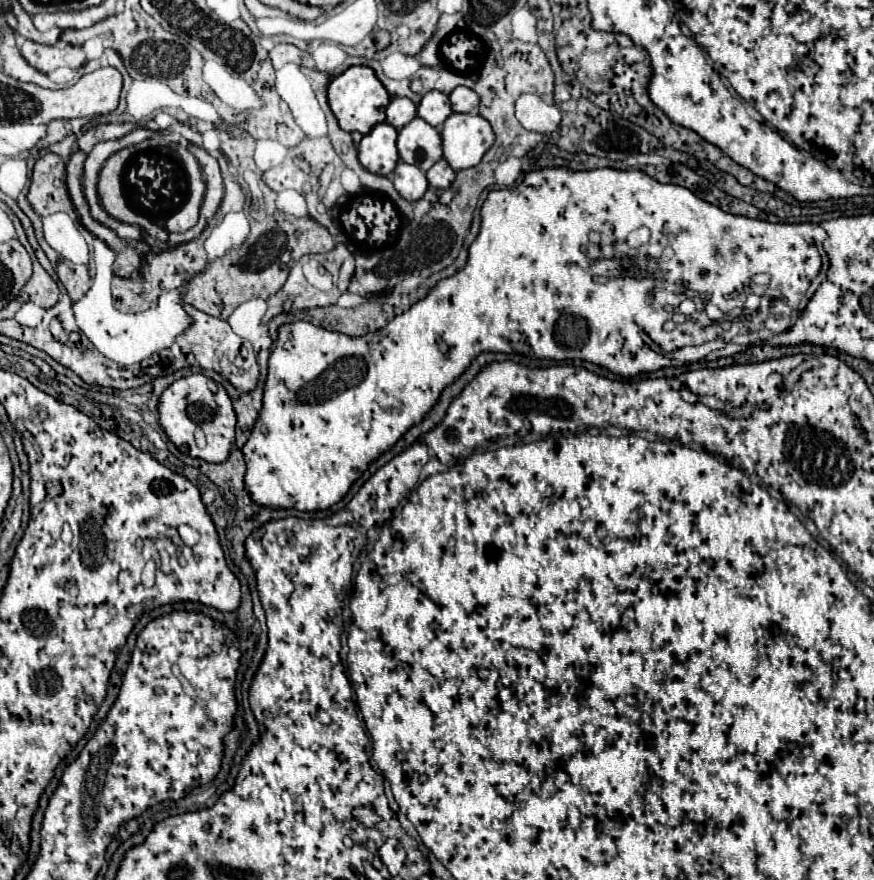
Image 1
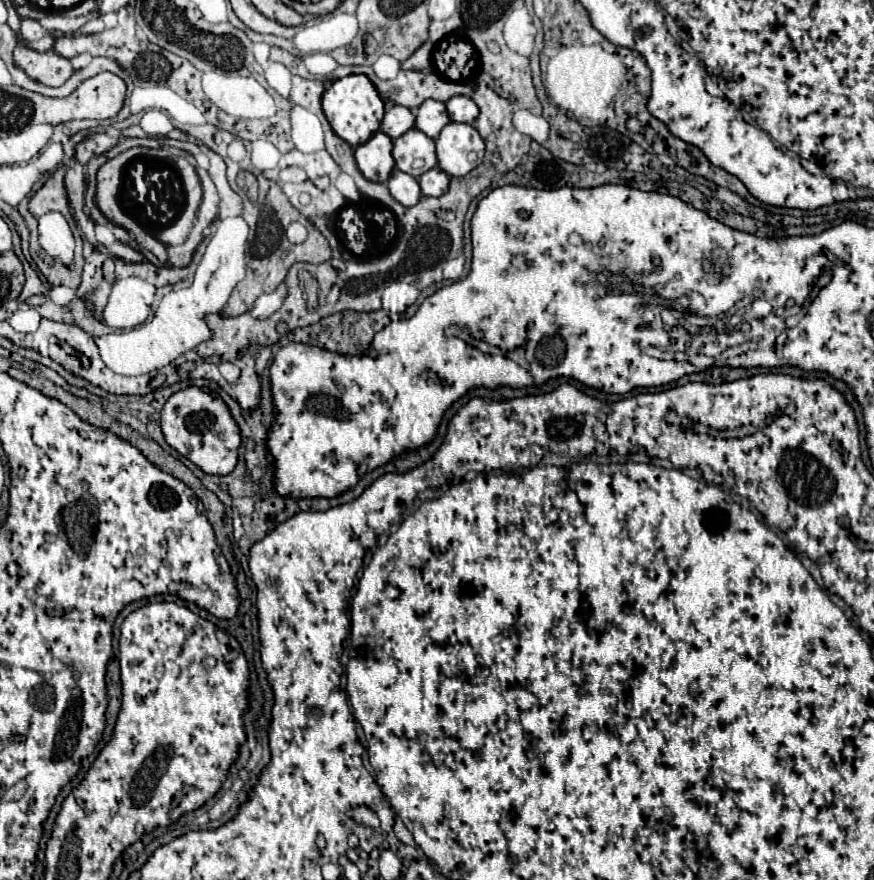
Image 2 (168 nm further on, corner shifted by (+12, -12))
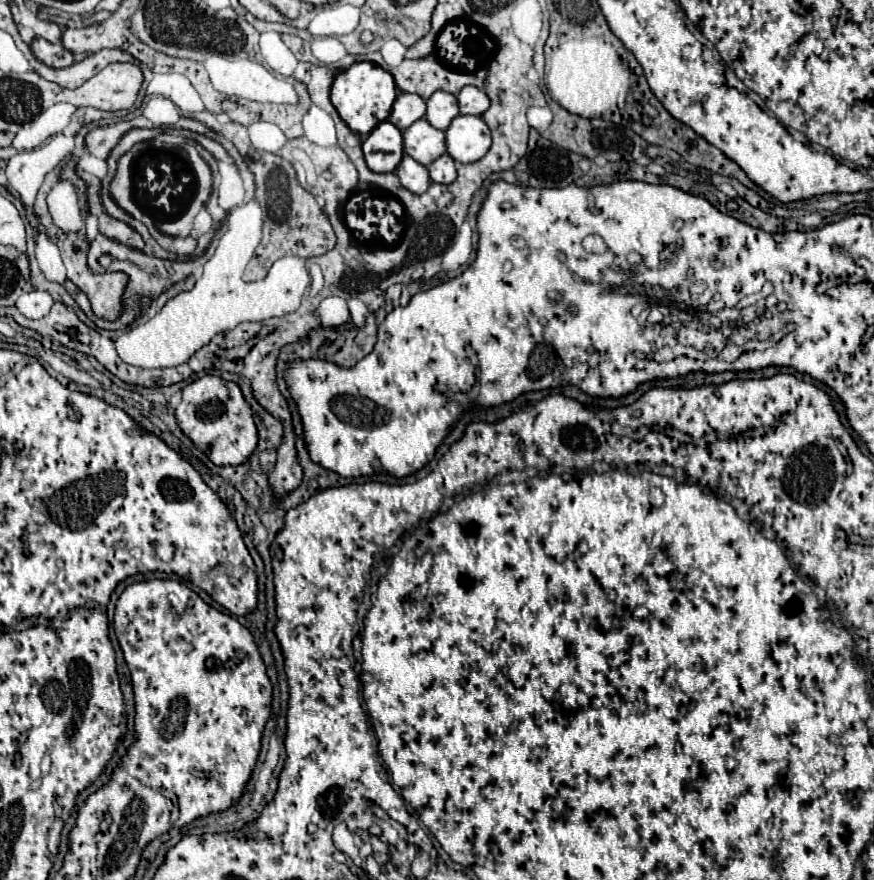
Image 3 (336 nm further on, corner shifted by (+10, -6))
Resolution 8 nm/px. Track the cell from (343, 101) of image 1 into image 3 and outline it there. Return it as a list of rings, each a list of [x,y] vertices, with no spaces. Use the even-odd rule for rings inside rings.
[[[369,61],[353,63],[349,69],[337,73],[331,89],[331,101],[337,113],[349,125],[349,129],[353,129],[359,135],[371,133],[381,121],[385,121],[391,115],[395,97],[397,97],[397,87],[395,87],[393,75]]]

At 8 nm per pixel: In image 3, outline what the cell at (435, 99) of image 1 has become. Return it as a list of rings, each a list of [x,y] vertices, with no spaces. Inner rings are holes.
[[[435,91],[427,99],[427,113],[425,119],[437,127],[437,129],[447,129],[449,123],[459,115],[457,111],[457,97],[447,91]]]

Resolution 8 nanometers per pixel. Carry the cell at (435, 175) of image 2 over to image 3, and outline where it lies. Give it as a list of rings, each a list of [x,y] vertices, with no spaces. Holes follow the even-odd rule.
[[[441,155],[437,161],[433,161],[429,165],[429,175],[431,175],[431,181],[435,183],[453,183],[455,177],[457,177],[457,171],[455,171],[455,161],[451,155]]]

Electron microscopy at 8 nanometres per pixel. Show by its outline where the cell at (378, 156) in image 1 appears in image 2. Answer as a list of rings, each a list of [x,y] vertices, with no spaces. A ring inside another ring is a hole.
[[[377,131],[367,143],[359,145],[355,149],[355,161],[359,171],[365,179],[385,183],[389,179],[389,173],[393,171],[393,157],[391,157],[391,137]]]

